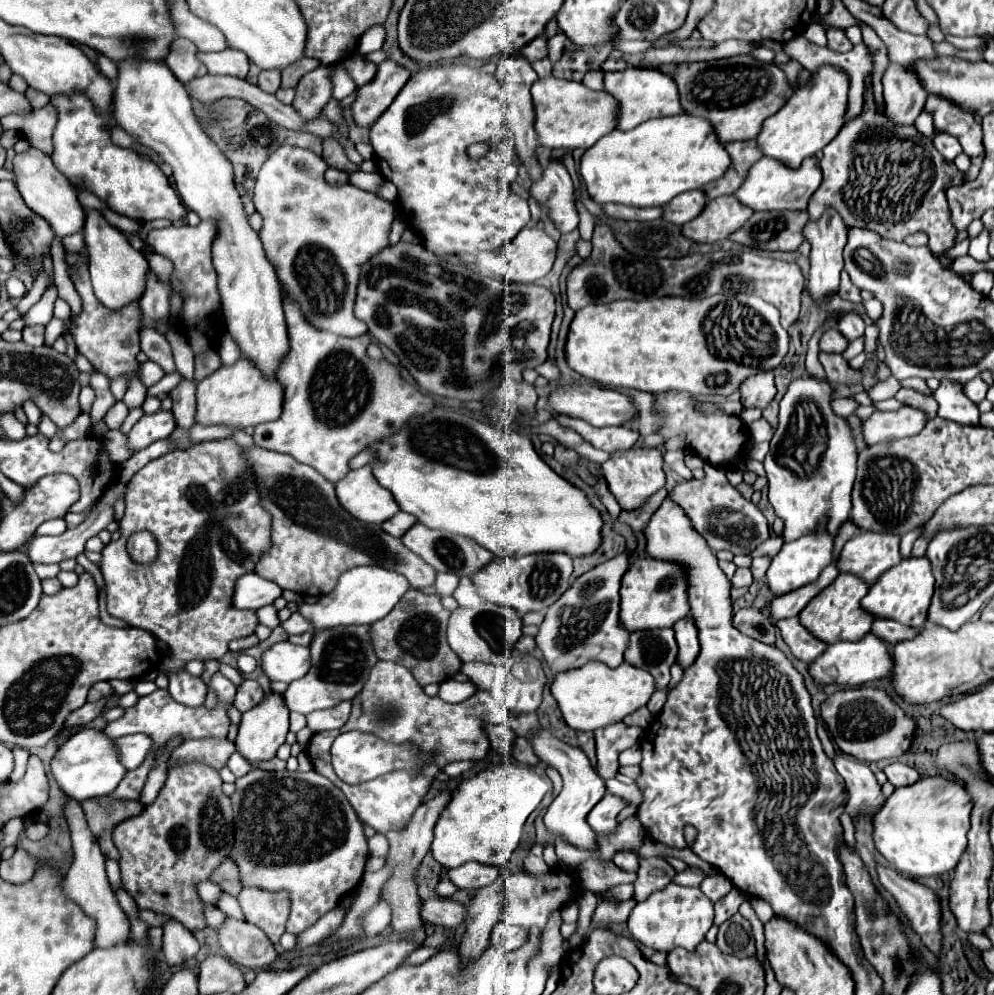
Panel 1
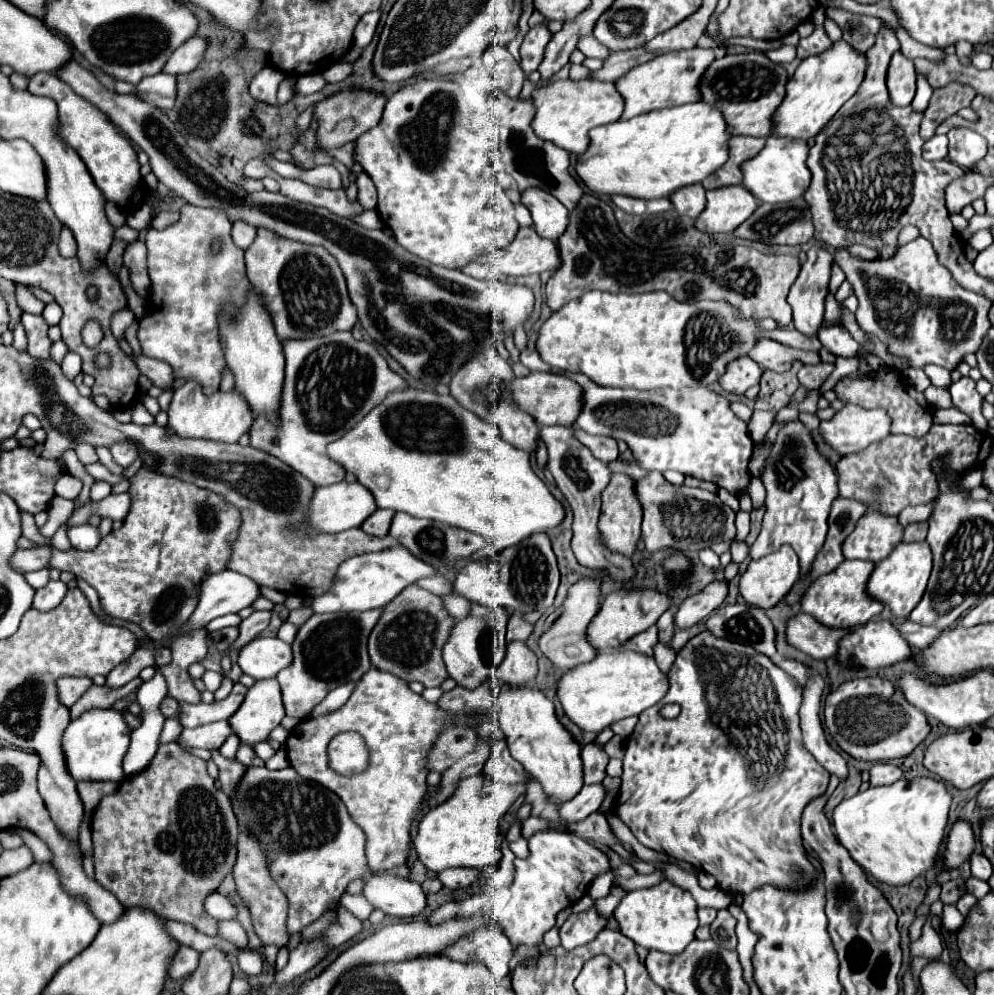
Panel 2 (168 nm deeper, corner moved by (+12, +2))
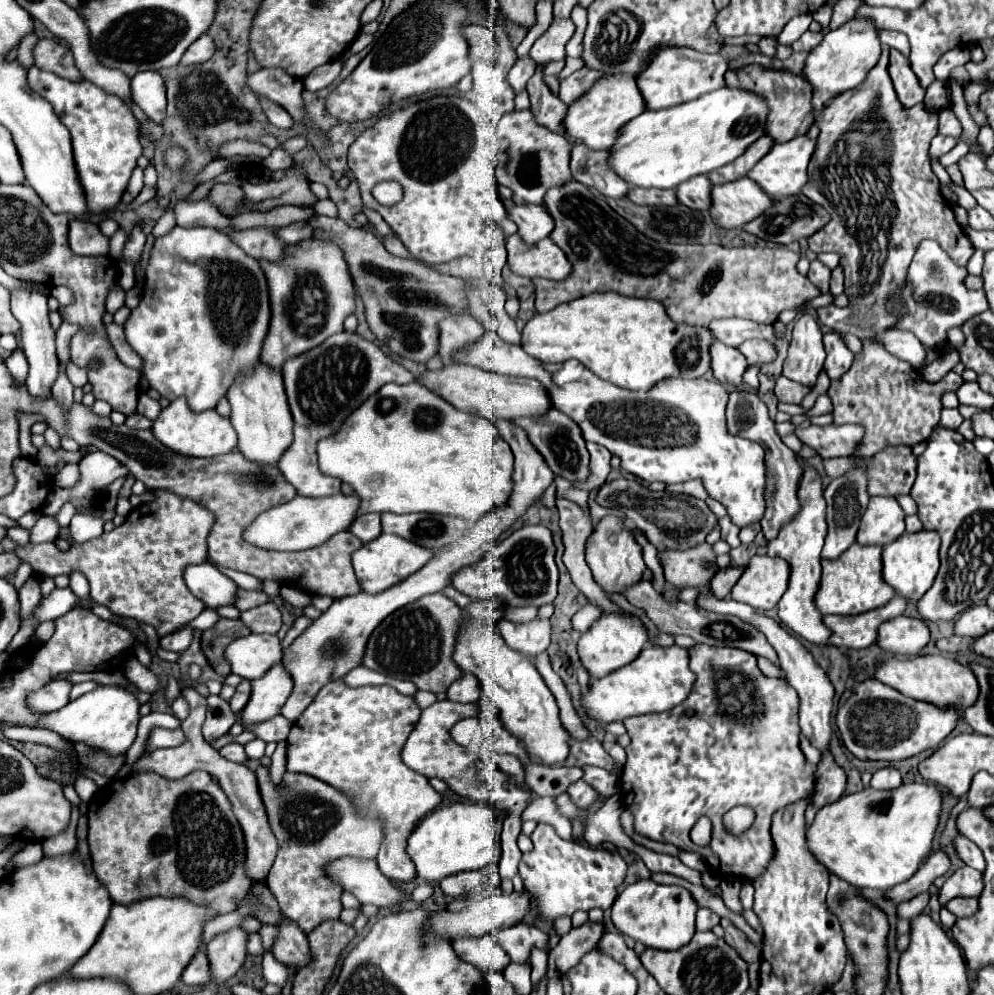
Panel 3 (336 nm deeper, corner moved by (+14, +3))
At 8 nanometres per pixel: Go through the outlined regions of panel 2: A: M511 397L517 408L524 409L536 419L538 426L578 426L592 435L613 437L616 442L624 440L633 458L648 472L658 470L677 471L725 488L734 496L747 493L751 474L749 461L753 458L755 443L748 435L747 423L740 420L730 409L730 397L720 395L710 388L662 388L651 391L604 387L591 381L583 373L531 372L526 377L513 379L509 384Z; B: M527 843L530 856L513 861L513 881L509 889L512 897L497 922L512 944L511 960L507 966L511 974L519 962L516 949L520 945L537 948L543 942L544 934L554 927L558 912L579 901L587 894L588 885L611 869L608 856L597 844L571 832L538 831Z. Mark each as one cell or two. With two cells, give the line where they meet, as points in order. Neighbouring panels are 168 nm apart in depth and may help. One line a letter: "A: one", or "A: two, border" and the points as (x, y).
A: two, border (559, 373), (576, 381), (582, 390), (581, 407), (576, 417), (575, 425)
B: one

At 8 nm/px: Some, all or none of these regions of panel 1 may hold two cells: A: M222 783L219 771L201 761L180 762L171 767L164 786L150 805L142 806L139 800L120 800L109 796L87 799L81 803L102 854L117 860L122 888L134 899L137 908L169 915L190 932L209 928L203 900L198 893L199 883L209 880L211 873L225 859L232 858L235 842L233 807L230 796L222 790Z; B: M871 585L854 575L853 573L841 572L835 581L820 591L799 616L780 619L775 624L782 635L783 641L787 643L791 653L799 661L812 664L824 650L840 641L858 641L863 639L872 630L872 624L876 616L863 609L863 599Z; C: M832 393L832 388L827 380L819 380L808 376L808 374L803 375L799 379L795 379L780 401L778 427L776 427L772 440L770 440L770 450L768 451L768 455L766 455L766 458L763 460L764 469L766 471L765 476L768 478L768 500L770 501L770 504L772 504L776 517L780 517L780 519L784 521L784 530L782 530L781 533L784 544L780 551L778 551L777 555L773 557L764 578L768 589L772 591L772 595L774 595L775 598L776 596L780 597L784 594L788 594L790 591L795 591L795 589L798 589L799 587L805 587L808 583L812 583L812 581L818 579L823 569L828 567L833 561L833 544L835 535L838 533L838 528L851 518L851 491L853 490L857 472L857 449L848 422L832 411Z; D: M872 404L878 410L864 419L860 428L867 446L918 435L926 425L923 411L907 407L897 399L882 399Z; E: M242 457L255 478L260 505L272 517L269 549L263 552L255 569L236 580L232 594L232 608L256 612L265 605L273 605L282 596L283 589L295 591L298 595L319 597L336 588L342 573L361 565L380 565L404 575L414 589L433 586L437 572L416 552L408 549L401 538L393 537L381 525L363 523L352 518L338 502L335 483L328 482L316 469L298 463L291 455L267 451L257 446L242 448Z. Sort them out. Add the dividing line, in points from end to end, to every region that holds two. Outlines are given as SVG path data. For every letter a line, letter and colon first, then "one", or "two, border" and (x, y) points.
A: two, border (143, 806), (137, 814), (124, 818), (111, 829), (111, 840), (119, 855), (117, 859)
B: two, border (799, 616), (799, 621), (808, 630), (829, 645)
C: two, border (834, 536), (823, 528), (824, 522), (822, 521), (815, 533), (799, 536), (784, 544)
D: two, border (906, 406), (896, 410), (878, 410)
E: two, border (252, 572), (272, 580), (282, 589)

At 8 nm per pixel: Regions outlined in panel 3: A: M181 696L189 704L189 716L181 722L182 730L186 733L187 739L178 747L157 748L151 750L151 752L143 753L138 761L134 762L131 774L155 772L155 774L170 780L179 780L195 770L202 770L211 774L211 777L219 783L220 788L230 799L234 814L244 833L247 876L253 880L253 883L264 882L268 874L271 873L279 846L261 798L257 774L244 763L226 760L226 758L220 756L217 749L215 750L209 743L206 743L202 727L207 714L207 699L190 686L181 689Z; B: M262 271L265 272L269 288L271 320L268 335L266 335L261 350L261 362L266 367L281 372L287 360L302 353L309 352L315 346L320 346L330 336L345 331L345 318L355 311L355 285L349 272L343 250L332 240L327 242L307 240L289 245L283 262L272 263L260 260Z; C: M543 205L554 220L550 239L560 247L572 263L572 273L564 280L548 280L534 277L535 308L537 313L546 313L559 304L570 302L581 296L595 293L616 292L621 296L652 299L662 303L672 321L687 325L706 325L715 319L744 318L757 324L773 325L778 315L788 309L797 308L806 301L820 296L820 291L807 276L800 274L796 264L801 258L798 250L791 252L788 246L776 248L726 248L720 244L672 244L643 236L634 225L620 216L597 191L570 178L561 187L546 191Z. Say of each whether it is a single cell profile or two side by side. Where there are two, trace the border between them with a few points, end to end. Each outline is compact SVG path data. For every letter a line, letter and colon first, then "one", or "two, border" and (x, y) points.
A: one
B: one
C: one

